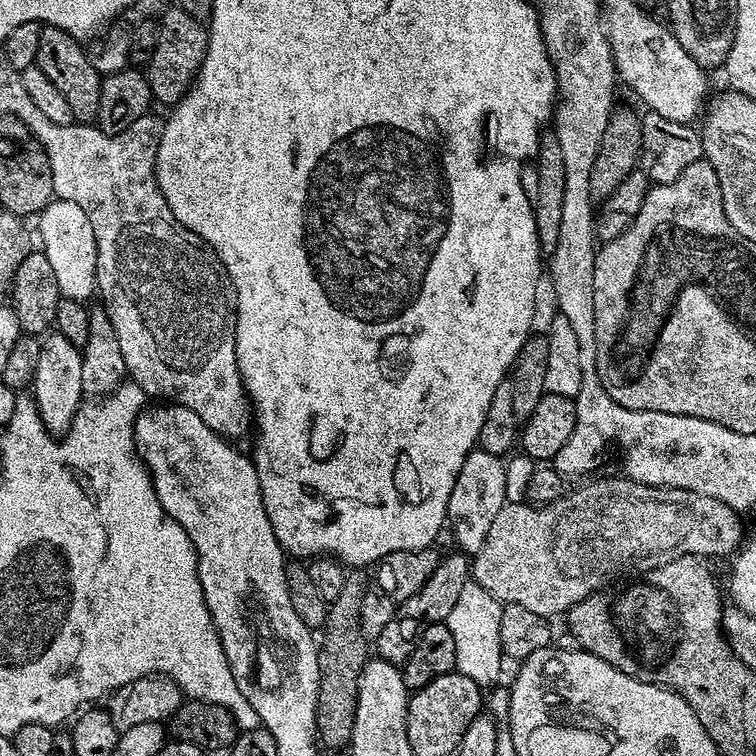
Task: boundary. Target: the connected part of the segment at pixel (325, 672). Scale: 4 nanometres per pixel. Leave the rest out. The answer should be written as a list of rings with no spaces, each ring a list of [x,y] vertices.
[[[363,568],[346,570],[346,581],[338,598],[331,601],[327,622],[317,649],[319,654],[319,702],[316,707],[316,730],[319,743],[332,750],[351,743],[354,714],[357,713],[358,682],[361,672],[370,659],[370,644],[361,630],[360,612],[362,602],[372,582],[369,571]]]

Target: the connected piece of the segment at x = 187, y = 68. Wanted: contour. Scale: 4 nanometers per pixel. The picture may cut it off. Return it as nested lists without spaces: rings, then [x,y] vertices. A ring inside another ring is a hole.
[[[170,6],[158,20],[156,48],[146,65],[148,85],[157,105],[174,106],[188,93],[192,81],[200,73],[204,55],[208,52],[208,29],[186,10]]]

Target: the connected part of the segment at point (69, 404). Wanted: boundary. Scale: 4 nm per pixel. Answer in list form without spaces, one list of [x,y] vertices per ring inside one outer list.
[[[53,331],[43,337],[38,354],[38,370],[30,385],[36,409],[49,436],[62,438],[70,430],[72,420],[81,411],[80,400],[85,399],[82,390],[82,352],[60,332]]]

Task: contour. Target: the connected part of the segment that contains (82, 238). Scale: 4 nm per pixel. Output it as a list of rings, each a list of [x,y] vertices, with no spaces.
[[[54,198],[38,213],[38,220],[40,240],[44,243],[41,244],[42,251],[46,258],[50,258],[61,297],[87,301],[87,296],[96,292],[96,239],[90,218],[86,218],[86,210],[82,210],[82,206],[74,206],[74,202]]]

